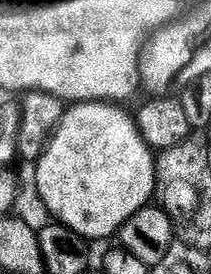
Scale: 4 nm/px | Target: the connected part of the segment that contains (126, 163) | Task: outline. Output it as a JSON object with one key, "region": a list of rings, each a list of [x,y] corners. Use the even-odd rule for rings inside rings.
{"region":[[[113,102],[74,103],[72,107],[66,111],[65,117],[61,119],[61,125],[59,125],[56,132],[53,133],[45,152],[35,164],[35,168],[37,168],[37,192],[41,195],[42,202],[49,207],[49,212],[53,215],[50,217],[56,218],[60,223],[67,225],[71,230],[75,230],[90,242],[101,240],[104,236],[116,237],[118,233],[120,233],[122,226],[127,222],[127,218],[131,218],[131,214],[135,214],[140,208],[146,207],[155,196],[155,189],[157,186],[157,166],[155,163],[154,149],[150,147],[148,141],[142,136],[136,119],[134,119],[130,113],[128,116],[128,114],[121,108],[124,107],[118,106]]]}

